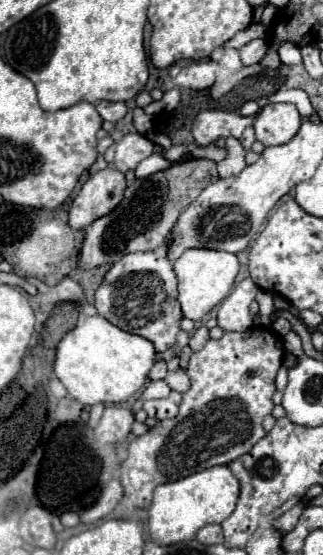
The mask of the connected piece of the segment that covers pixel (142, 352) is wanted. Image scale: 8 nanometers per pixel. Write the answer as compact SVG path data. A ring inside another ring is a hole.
M94 314L82 320L60 340L54 372L66 386L68 394L82 404L120 404L144 386L146 376L154 366L154 354L156 350L146 338L128 334L100 314Z

